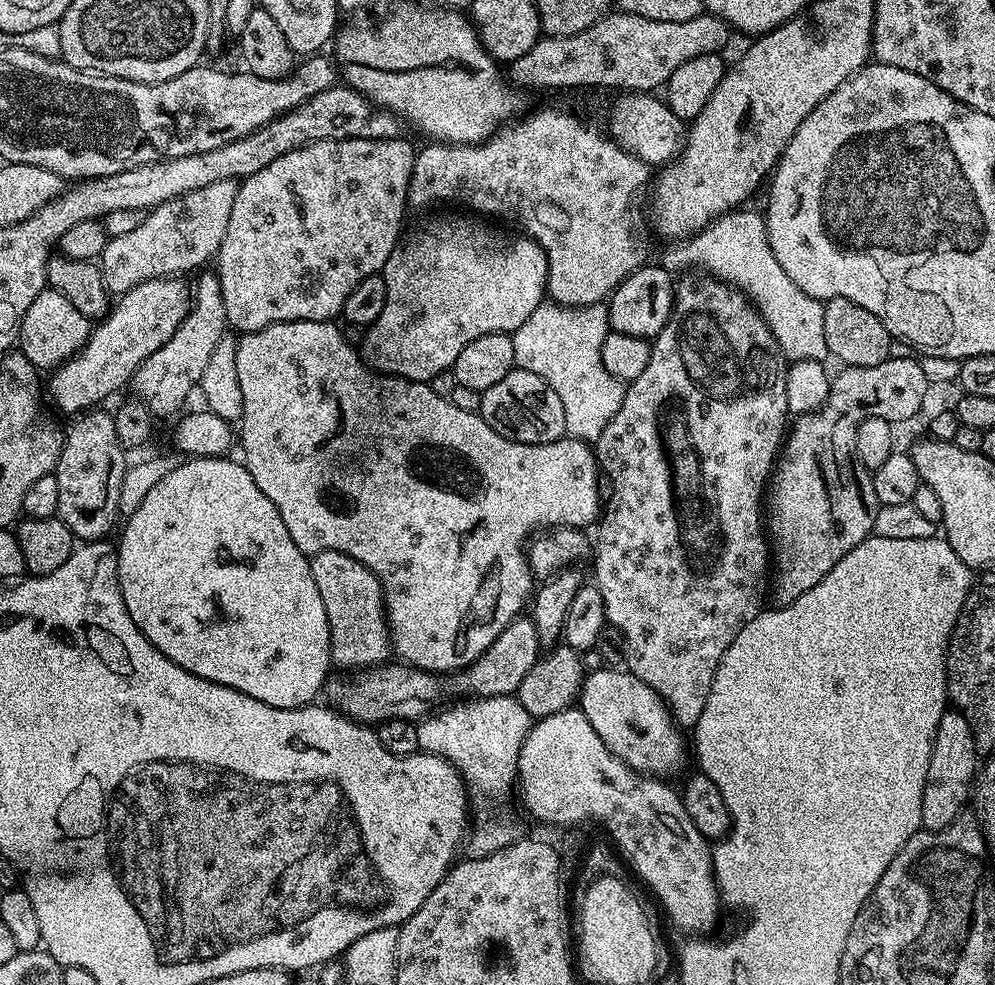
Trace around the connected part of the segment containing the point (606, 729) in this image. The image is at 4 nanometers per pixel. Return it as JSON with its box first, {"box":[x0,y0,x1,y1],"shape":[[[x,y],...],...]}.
{"box":[578,667,685,778],"shape":[[[601,667],[597,672],[589,671],[584,677],[578,701],[580,711],[586,714],[590,726],[598,730],[598,738],[606,742],[619,760],[646,776],[668,778],[684,764],[685,733],[672,719],[663,698],[646,686],[646,682],[619,667]]]}

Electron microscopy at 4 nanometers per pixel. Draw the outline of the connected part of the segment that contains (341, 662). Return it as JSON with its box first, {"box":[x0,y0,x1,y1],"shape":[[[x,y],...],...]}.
{"box":[310,550,390,670],"shape":[[[338,550],[315,553],[310,559],[310,574],[314,574],[314,583],[318,585],[322,606],[326,606],[333,665],[337,669],[352,668],[351,670],[383,665],[389,659],[388,652],[390,656],[390,637],[380,579],[366,566],[362,566],[362,562]]]}

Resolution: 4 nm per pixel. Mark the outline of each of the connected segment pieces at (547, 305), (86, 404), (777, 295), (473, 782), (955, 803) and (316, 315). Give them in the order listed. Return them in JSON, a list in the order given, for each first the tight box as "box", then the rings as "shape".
[{"box":[511,302,625,442],"shape":[[[545,302],[526,318],[526,322],[522,322],[522,326],[518,326],[516,332],[511,333],[516,367],[538,374],[538,378],[546,381],[550,390],[562,398],[562,410],[566,410],[566,433],[573,440],[594,442],[602,430],[606,430],[610,418],[618,414],[618,406],[622,406],[625,385],[602,366],[602,342],[606,342],[609,331],[608,310],[603,303],[567,308],[565,304]]]},{"box":[46,278,190,414],"shape":[[[180,278],[147,280],[123,293],[117,299],[120,301],[111,305],[108,315],[89,331],[87,342],[55,369],[49,380],[47,377],[46,396],[58,411],[80,414],[103,405],[100,403],[107,396],[131,381],[142,361],[170,342],[174,330],[188,317],[190,307],[190,288],[182,281]]]},{"box":[659,208,828,361],"shape":[[[747,208],[735,209],[712,221],[695,236],[670,246],[659,265],[668,271],[678,268],[697,268],[715,276],[724,283],[740,289],[753,302],[778,342],[780,351],[789,361],[825,361],[828,355],[823,303],[812,299],[789,278],[786,270],[770,250],[768,225],[765,217]]]},{"box":[416,695,534,801],"shape":[[[515,695],[478,696],[461,700],[464,700],[461,704],[449,703],[416,724],[418,749],[435,752],[449,760],[460,771],[464,787],[473,801],[504,800],[511,792],[513,795],[518,754],[526,734],[532,729],[534,718],[518,703]]]},{"box":[921,710,978,832],"shape":[[[946,710],[938,722],[938,730],[932,743],[930,766],[926,770],[926,786],[922,790],[921,825],[929,832],[937,832],[950,826],[950,822],[954,822],[965,811],[964,803],[967,800],[969,803],[977,776],[978,753],[974,730],[970,730],[970,722],[966,722],[962,713]]]},{"box":[214,138,417,333],"shape":[[[404,138],[394,140],[323,140],[302,146],[298,150],[290,150],[290,154],[282,154],[282,158],[274,158],[270,166],[258,170],[258,174],[250,174],[239,181],[234,198],[234,207],[230,210],[230,222],[226,226],[226,238],[222,238],[222,246],[214,257],[214,271],[220,277],[222,290],[222,306],[226,310],[226,324],[229,329],[237,328],[237,333],[257,332],[278,322],[314,322],[315,320],[335,321],[346,306],[346,298],[350,298],[350,290],[362,282],[362,278],[370,278],[383,273],[390,254],[402,239],[400,227],[404,224],[404,208],[409,207],[408,187],[414,170],[417,149],[411,148]]]}]

